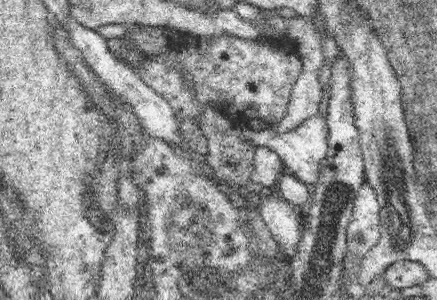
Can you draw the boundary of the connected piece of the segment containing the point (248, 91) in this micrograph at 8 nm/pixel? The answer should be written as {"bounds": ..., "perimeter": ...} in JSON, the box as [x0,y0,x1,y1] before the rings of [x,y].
{"bounds":[130,33,302,126],"perimeter":[[[183,33],[174,35],[170,38],[168,52],[158,56],[147,56],[143,63],[130,64],[148,86],[165,97],[180,122],[186,118],[197,121],[205,106],[220,108],[236,126],[250,120],[265,120],[277,124],[287,115],[292,88],[302,72],[302,61],[293,46],[281,42],[281,47],[269,47],[259,41],[249,41],[232,34],[219,34],[211,38],[205,37],[209,40],[209,47],[205,51],[207,55],[203,56],[203,51],[199,49],[199,39],[200,37],[186,37]]]}

